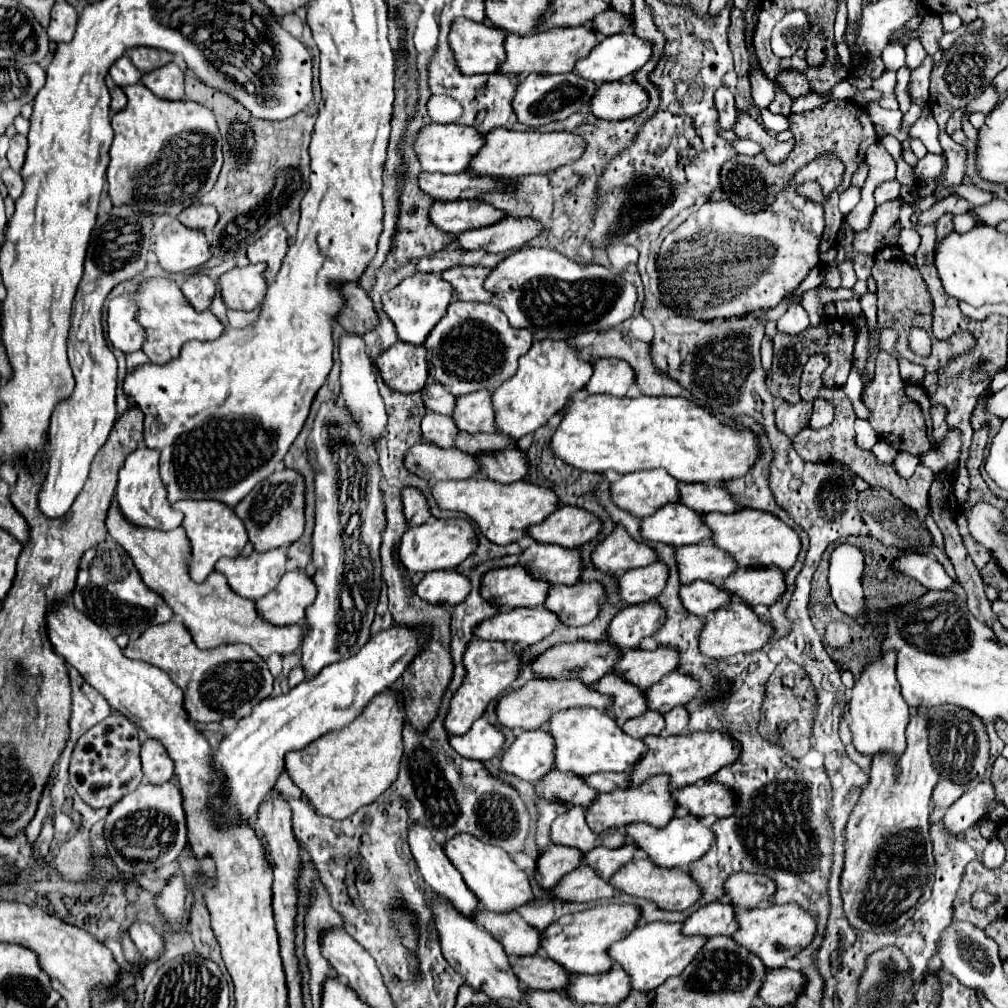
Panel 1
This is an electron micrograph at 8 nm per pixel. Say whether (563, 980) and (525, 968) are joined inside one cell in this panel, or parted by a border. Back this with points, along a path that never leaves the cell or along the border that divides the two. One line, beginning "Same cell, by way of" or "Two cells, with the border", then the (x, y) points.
Same cell, by way of (554, 976)

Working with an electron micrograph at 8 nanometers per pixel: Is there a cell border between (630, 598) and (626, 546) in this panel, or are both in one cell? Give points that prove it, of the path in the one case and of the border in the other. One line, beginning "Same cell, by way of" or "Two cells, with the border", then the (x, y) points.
Two cells, with the border (618, 577), (621, 577), (625, 572), (631, 571), (633, 568), (650, 566), (651, 564), (656, 564), (659, 561)

